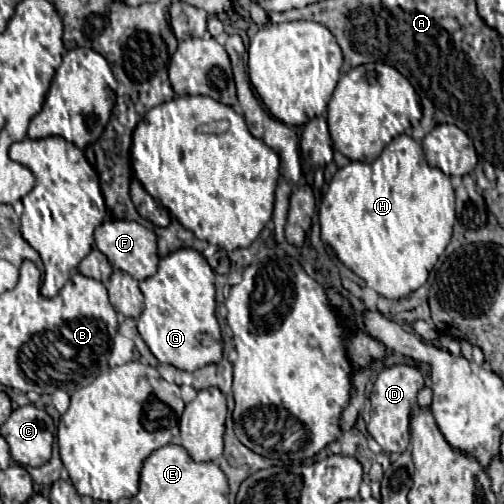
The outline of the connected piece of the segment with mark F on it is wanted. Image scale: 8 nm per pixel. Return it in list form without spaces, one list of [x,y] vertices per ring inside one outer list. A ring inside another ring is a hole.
[[[117,219],[117,221],[101,223],[101,227],[97,227],[97,231],[95,231],[95,243],[97,243],[97,249],[109,259],[113,269],[121,269],[121,271],[129,273],[131,277],[135,277],[137,281],[143,281],[157,273],[157,263],[159,263],[157,237],[153,231],[149,231],[147,227],[143,227],[135,221]]]

